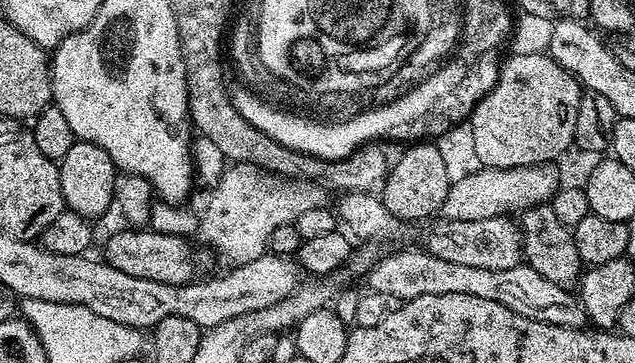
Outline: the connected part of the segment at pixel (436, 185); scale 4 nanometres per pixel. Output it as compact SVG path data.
M417 141L404 149L406 151L403 153L401 151L390 166L389 174L380 188L379 197L383 201L383 205L387 205L393 218L398 221L425 219L428 215L433 214L436 216L440 212L443 201L447 198L450 187L442 154L439 153L436 142L433 141Z

